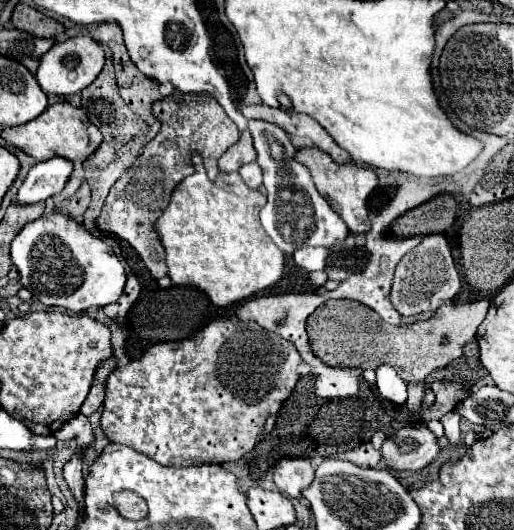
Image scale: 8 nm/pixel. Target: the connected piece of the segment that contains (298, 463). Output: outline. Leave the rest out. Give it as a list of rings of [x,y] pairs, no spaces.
[[[282,458],[274,470],[274,484],[290,498],[300,498],[302,490],[312,484],[314,468],[304,458]]]

